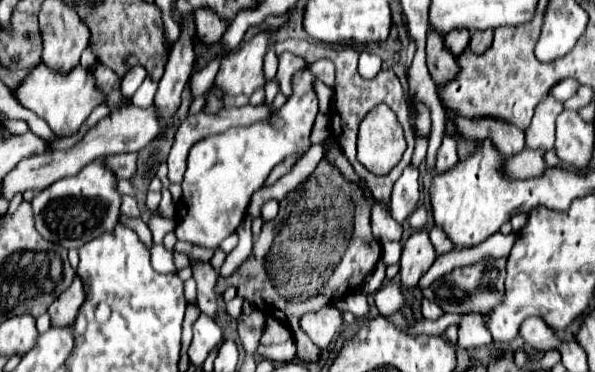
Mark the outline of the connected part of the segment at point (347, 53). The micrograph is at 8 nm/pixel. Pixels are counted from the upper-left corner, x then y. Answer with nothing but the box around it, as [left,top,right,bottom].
[275,39,413,205]

